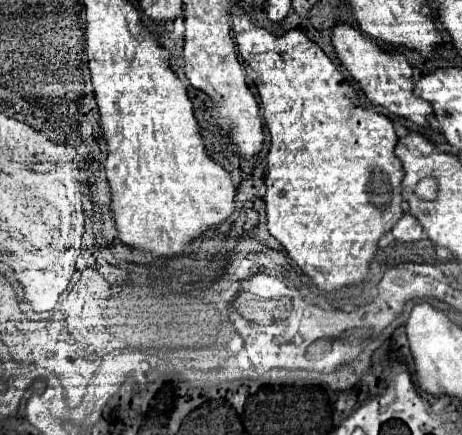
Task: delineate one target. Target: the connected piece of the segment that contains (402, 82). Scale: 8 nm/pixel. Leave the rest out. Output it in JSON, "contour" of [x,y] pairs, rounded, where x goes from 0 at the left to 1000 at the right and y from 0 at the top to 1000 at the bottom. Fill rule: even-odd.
{"contour":[[[729,53],[721,62],[721,108],[729,117],[734,140],[760,163],[764,182],[777,186],[781,205],[790,209],[794,228],[812,241],[829,241],[842,251],[842,260],[877,269],[898,278],[903,287],[924,287],[924,264],[937,255],[933,241],[916,228],[907,228],[894,214],[894,177],[890,177],[890,149],[881,145],[872,122],[859,117],[833,117],[816,103],[816,94],[777,67],[760,62],[755,53]]]}

